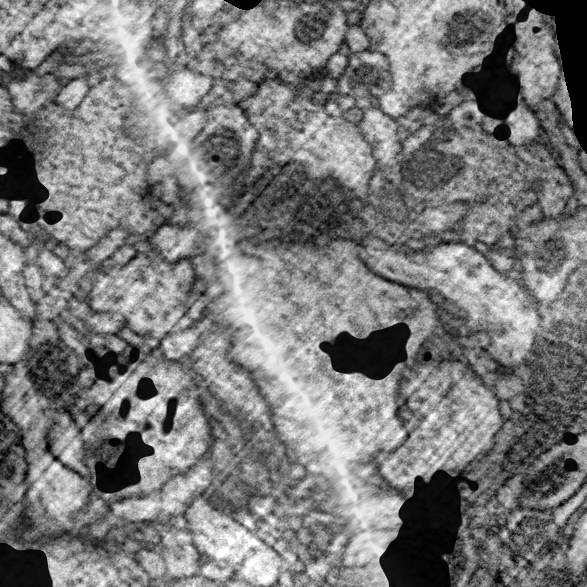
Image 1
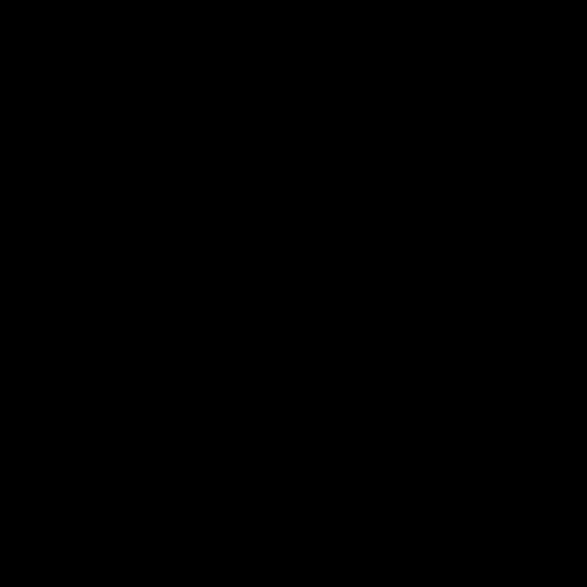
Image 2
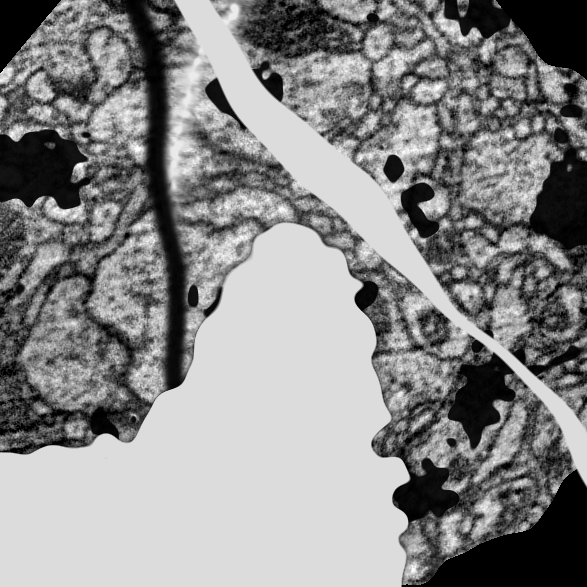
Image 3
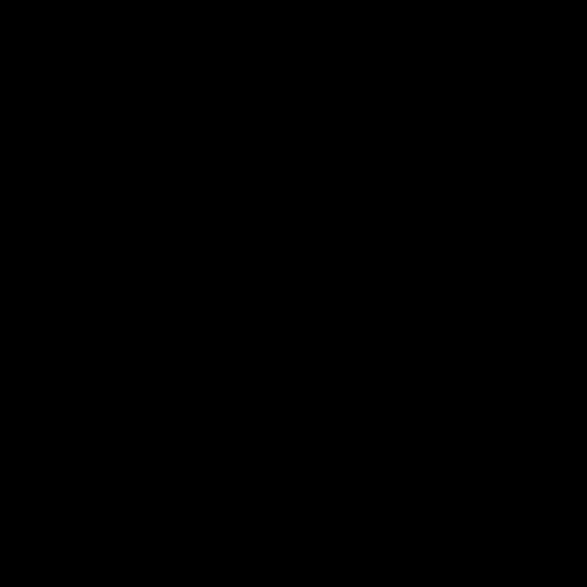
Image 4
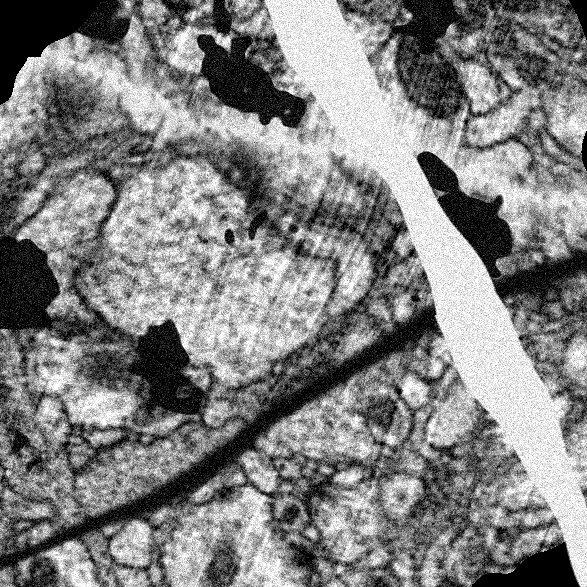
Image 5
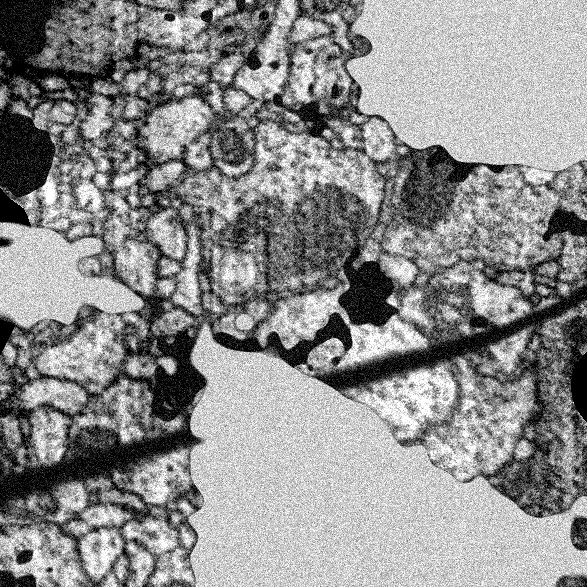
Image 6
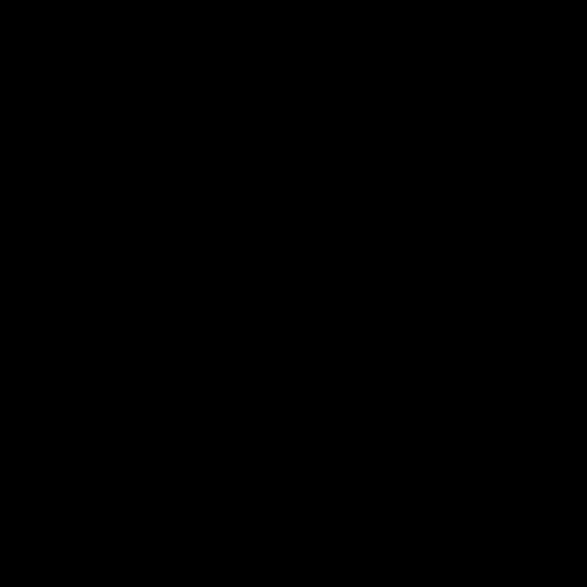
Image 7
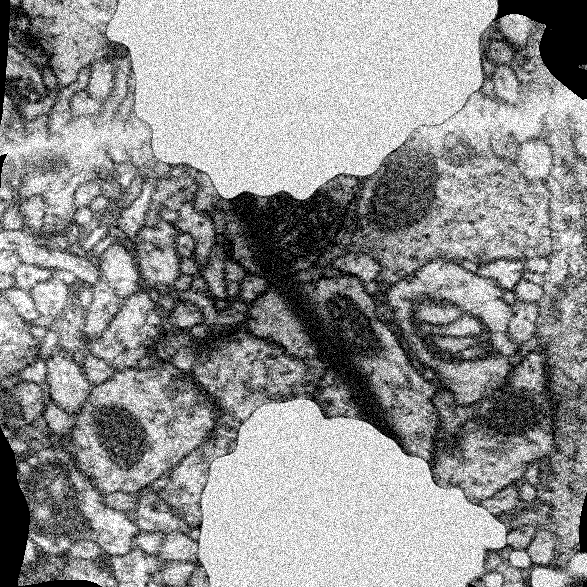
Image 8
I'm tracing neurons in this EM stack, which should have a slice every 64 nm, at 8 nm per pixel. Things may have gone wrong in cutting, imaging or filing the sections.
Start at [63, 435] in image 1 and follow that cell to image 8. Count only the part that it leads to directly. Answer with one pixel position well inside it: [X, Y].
[67, 386]

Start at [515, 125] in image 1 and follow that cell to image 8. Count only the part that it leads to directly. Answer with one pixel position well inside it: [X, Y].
[535, 159]

